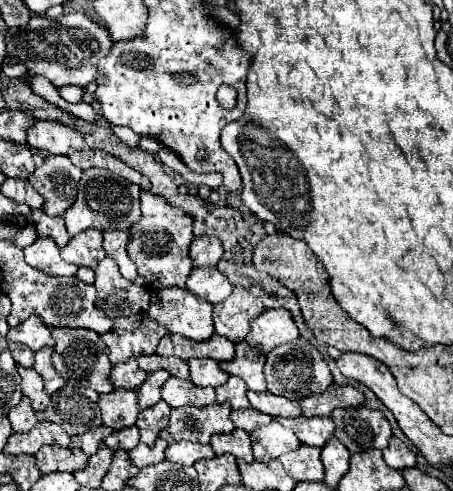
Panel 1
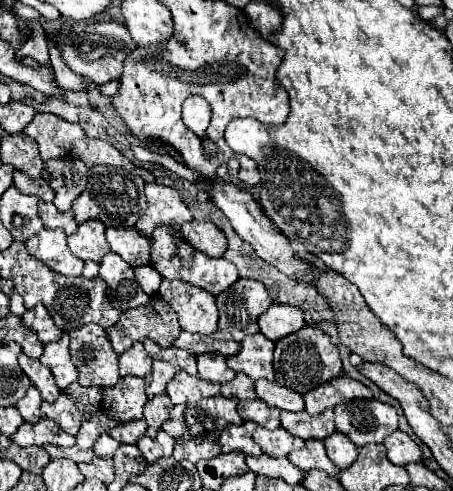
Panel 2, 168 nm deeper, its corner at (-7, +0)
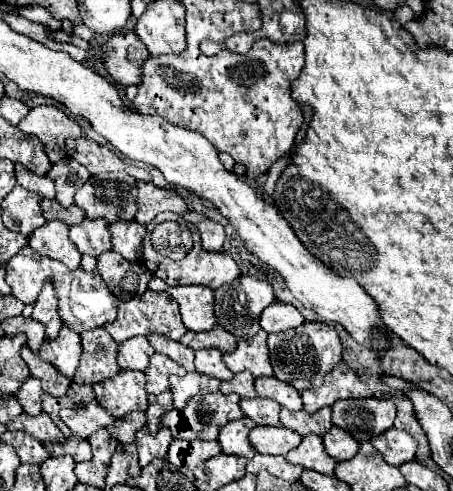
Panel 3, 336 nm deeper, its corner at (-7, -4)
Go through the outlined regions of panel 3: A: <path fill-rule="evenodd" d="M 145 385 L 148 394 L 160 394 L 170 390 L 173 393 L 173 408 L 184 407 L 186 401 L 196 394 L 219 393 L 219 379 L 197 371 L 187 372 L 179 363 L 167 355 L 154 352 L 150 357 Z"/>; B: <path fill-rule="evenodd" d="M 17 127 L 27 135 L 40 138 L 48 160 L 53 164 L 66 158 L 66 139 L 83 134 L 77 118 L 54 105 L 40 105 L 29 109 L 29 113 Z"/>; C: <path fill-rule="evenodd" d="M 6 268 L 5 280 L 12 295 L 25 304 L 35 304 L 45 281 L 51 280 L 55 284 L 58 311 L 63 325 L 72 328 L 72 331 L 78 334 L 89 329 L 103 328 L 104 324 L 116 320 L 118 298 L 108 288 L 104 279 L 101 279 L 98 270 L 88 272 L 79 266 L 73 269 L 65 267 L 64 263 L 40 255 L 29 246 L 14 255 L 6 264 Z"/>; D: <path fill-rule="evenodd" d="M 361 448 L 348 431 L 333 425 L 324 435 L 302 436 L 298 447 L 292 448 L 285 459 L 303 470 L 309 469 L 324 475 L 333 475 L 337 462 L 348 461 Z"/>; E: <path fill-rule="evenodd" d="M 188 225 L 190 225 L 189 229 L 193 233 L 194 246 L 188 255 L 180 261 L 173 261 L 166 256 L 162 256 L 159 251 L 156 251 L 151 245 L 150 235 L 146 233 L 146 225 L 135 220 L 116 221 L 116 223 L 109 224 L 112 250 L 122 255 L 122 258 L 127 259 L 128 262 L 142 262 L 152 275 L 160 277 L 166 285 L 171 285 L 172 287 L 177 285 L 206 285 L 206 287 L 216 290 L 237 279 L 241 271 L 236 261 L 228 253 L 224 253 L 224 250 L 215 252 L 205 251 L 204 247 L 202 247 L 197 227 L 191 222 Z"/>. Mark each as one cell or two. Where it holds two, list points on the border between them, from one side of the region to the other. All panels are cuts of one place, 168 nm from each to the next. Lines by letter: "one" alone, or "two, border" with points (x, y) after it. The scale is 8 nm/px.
A: two, border (186, 371), (183, 375), (172, 374), (168, 378), (169, 389)
B: one
C: one
D: two, border (321, 436), (323, 447), (336, 462)
E: two, border (146, 233), (140, 239), (141, 261)

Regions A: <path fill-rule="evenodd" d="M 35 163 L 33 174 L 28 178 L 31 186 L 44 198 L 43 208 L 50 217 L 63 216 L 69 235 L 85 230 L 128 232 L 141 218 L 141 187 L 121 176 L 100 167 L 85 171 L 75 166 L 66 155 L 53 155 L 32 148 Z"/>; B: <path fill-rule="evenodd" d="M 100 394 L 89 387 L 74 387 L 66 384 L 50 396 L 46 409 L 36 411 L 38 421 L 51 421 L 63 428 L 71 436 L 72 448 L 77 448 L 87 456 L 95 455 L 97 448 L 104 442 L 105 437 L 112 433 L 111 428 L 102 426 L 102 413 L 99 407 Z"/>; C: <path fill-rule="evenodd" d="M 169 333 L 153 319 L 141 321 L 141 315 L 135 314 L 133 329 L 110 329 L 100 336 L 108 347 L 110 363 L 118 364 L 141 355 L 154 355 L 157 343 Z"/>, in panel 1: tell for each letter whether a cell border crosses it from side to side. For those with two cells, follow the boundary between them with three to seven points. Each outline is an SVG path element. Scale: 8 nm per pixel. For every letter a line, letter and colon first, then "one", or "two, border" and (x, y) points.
A: two, border (82, 171), (74, 201), (63, 215)
B: two, border (101, 426), (99, 425), (94, 429), (71, 436)
C: one

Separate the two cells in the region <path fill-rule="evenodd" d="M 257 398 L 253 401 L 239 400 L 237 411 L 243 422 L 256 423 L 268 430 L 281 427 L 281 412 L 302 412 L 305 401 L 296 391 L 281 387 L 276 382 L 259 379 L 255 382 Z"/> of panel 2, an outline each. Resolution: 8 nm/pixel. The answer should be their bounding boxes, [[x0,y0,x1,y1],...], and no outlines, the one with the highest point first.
[[255,379,305,412],[237,398,281,430]]

